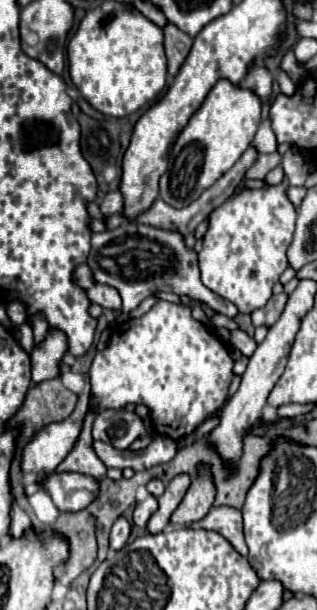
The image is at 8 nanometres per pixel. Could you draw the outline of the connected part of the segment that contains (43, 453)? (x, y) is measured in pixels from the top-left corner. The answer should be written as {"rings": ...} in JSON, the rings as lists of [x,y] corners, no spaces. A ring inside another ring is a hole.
{"rings":[[[83,374],[83,378],[85,390],[79,394],[73,414],[63,422],[55,422],[39,430],[39,434],[35,434],[35,438],[23,450],[23,472],[51,472],[73,448],[81,432],[83,412],[87,412],[89,406],[89,374]]]}

